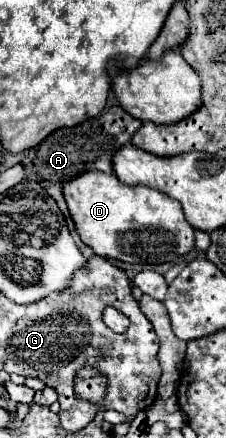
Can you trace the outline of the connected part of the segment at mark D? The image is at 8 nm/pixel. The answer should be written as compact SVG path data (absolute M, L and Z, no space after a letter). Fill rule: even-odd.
M84 173L84 177L76 177L76 181L64 183L64 197L80 239L100 257L118 259L126 263L158 265L166 263L166 259L176 261L194 249L194 229L184 219L182 205L176 199L170 199L168 195L160 195L156 189L148 189L142 185L124 187L120 181L116 181L116 175L108 173Z

